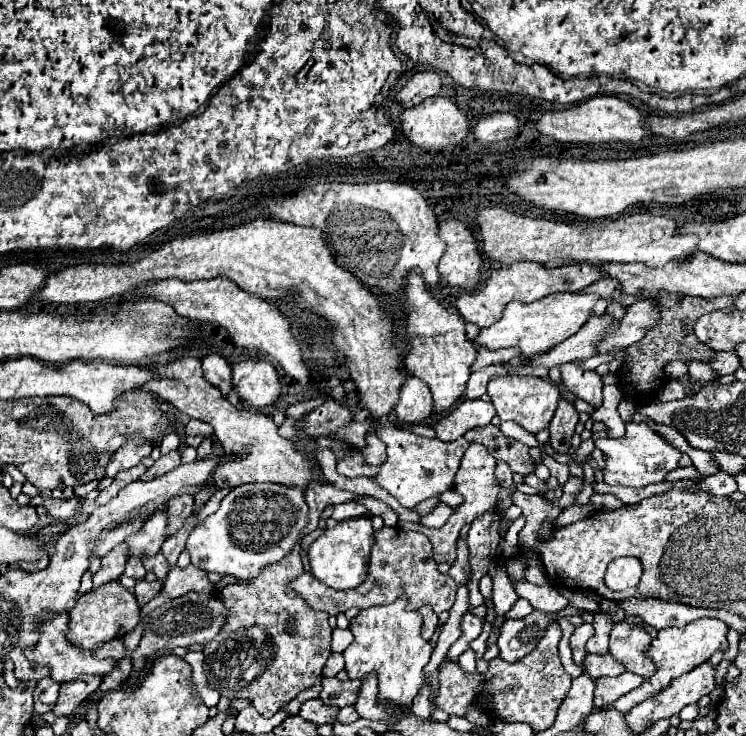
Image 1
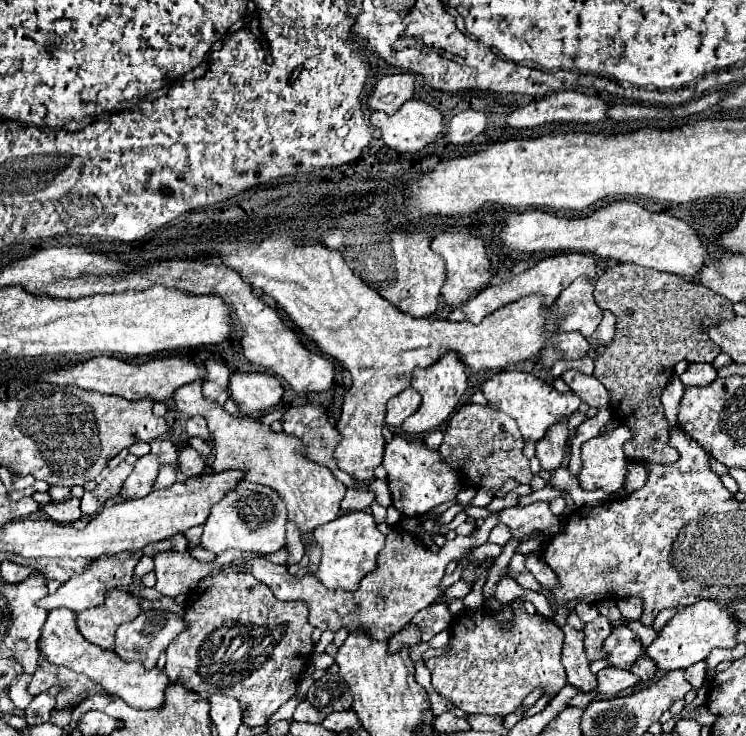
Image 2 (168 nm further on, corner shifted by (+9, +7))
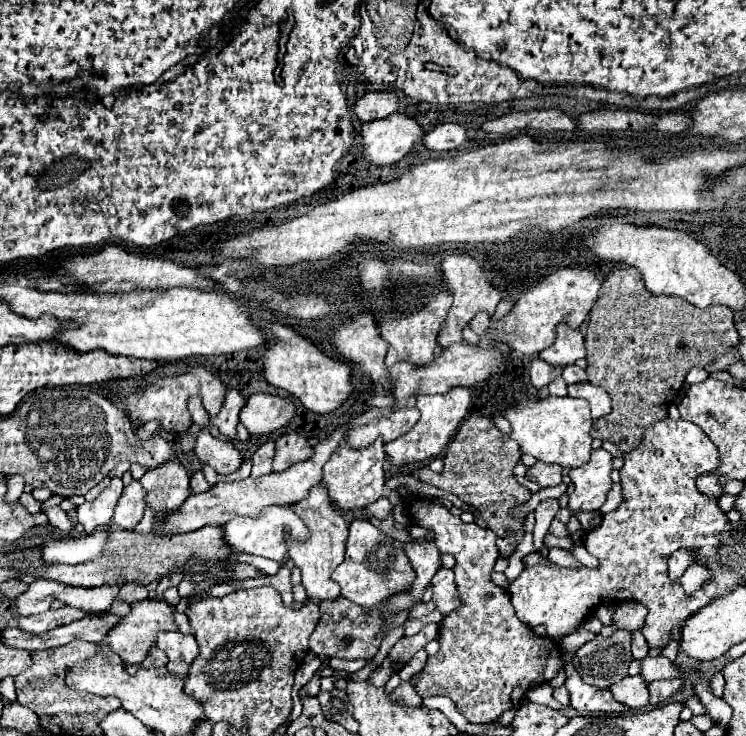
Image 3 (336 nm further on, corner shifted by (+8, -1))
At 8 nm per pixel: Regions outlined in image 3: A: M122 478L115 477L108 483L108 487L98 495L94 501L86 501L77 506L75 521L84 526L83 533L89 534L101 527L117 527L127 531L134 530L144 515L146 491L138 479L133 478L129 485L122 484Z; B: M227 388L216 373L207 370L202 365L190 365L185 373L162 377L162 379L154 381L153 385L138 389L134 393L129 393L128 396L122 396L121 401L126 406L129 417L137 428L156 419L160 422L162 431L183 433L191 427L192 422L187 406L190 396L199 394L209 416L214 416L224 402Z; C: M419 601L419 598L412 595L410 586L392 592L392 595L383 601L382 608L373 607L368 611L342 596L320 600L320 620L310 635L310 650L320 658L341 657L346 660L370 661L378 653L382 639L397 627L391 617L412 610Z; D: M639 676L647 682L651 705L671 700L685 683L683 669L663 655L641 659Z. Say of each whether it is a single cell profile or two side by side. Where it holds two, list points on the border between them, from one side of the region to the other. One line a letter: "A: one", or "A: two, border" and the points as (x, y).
A: two, border (125, 486), (115, 504), (111, 520), (112, 524)
B: one
C: one
D: two, border (682, 678), (663, 678), (647, 682)

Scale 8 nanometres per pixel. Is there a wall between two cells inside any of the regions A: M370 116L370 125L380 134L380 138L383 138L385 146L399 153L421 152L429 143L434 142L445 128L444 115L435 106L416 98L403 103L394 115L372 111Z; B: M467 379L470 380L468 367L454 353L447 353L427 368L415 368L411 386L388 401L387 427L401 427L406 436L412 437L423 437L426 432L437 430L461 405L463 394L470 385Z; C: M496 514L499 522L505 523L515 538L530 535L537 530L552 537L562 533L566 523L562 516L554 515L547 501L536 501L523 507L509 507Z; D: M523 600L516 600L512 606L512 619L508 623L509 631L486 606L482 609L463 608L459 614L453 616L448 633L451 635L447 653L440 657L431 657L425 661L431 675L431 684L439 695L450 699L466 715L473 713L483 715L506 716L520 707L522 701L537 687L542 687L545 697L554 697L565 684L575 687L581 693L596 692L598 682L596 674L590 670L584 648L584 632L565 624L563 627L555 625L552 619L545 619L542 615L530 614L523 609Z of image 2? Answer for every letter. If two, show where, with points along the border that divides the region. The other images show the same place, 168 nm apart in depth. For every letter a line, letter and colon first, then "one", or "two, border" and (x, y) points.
A: one
B: two, border (412, 386), (420, 397), (419, 406), (400, 426)
C: one
D: two, border (562, 627), (563, 644), (560, 661), (567, 683)

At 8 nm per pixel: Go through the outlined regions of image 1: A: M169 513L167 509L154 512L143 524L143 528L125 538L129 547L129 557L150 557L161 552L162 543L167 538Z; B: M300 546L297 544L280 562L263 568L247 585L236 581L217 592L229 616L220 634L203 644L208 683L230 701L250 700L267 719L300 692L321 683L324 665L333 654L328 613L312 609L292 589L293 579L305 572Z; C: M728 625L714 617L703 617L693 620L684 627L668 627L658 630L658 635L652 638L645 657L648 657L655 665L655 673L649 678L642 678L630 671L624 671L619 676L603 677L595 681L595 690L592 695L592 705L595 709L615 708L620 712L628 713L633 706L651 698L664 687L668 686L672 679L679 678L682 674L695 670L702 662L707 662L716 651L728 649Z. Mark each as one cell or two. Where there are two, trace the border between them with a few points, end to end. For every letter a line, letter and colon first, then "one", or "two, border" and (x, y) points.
A: one
B: one
C: two, border (645, 678), (634, 689), (621, 695), (603, 708)

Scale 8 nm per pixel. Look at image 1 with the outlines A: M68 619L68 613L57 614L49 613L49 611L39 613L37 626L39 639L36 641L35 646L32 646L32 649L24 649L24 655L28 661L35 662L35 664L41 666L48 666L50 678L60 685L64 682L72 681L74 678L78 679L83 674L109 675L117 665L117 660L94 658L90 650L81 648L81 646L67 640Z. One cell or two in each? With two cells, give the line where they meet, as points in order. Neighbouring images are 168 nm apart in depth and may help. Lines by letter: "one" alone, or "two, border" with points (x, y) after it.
A: one

